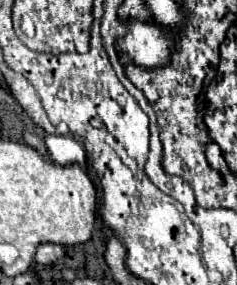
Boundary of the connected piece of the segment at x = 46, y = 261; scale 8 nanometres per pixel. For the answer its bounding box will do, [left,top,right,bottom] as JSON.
[35,244,65,266]

